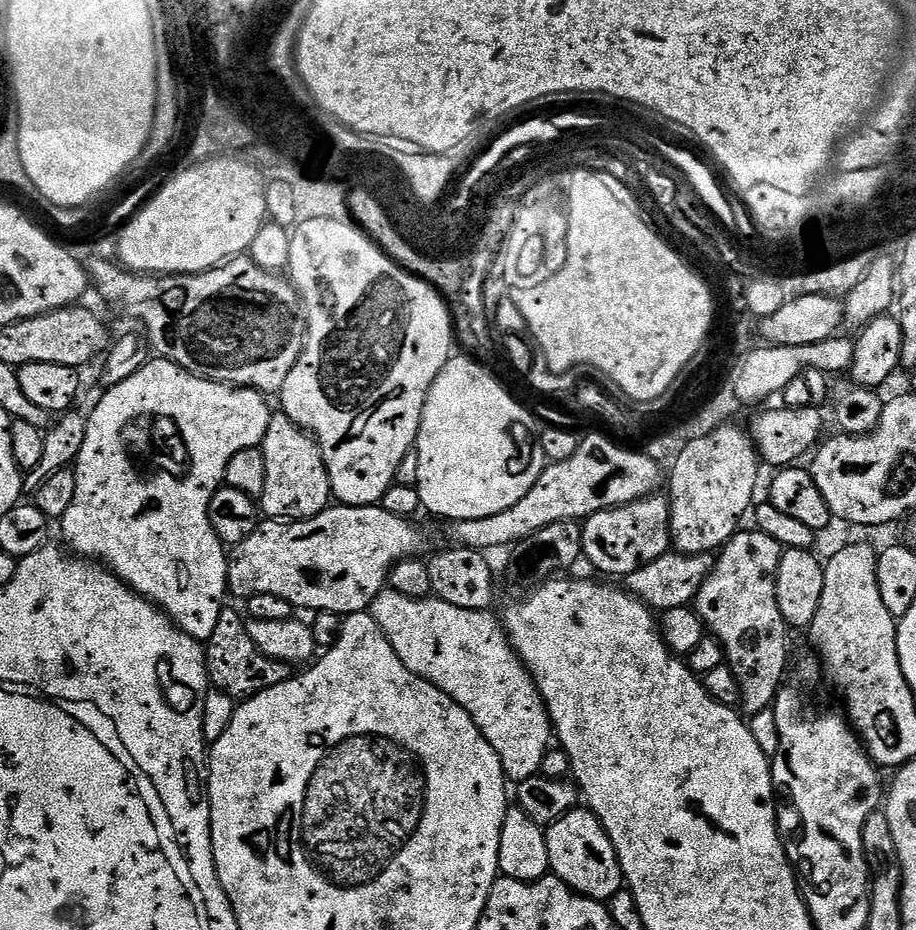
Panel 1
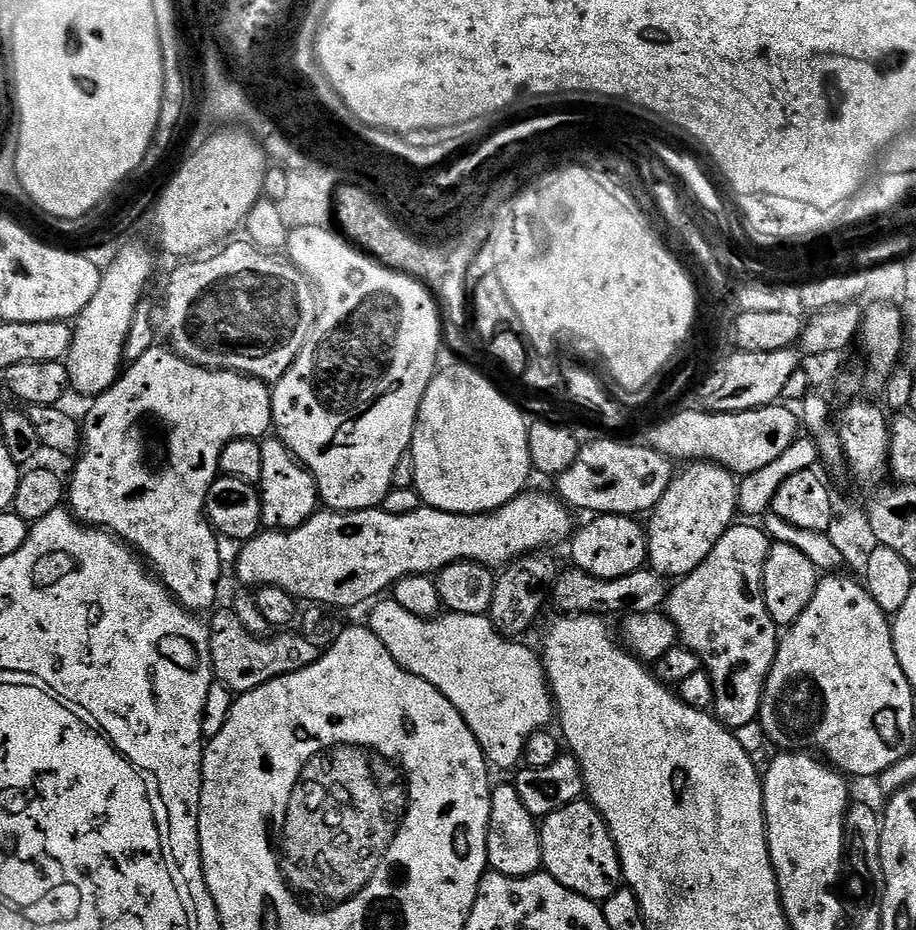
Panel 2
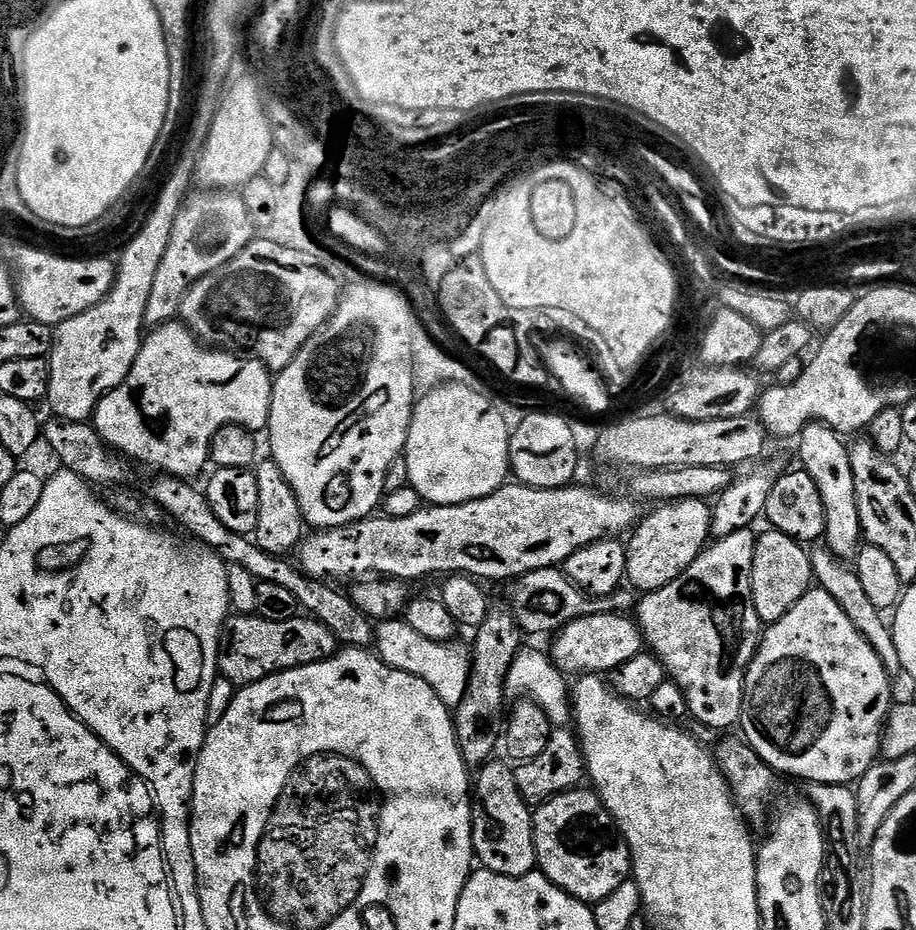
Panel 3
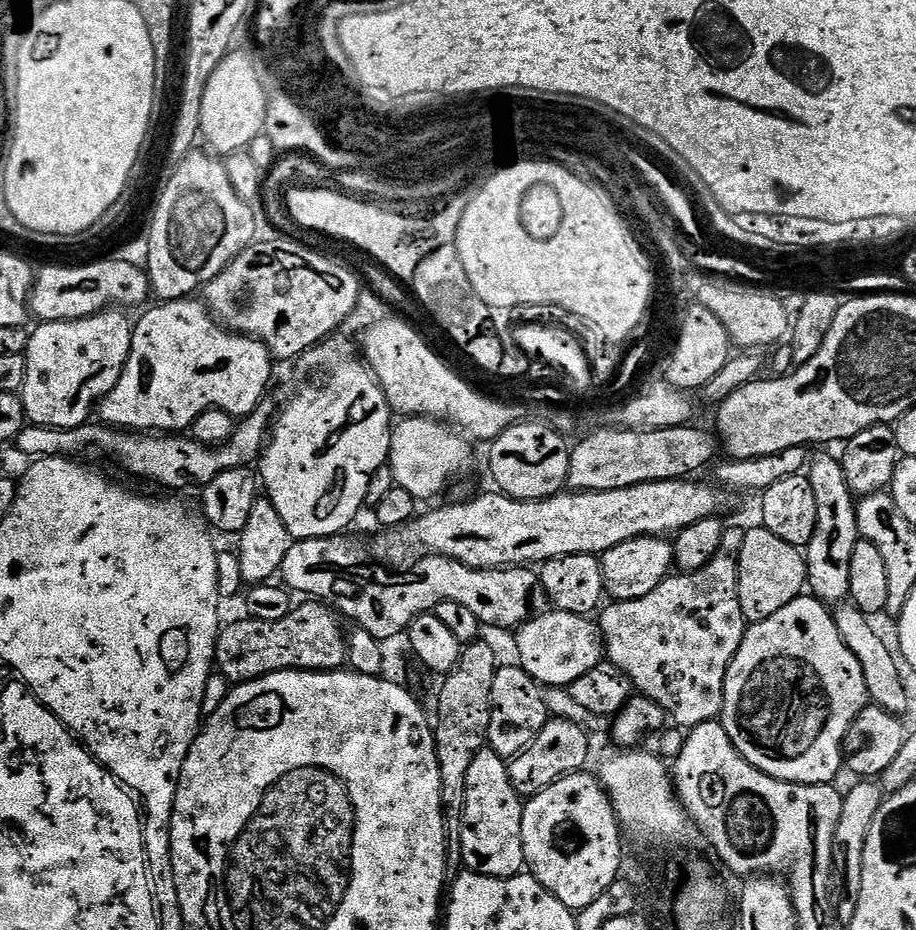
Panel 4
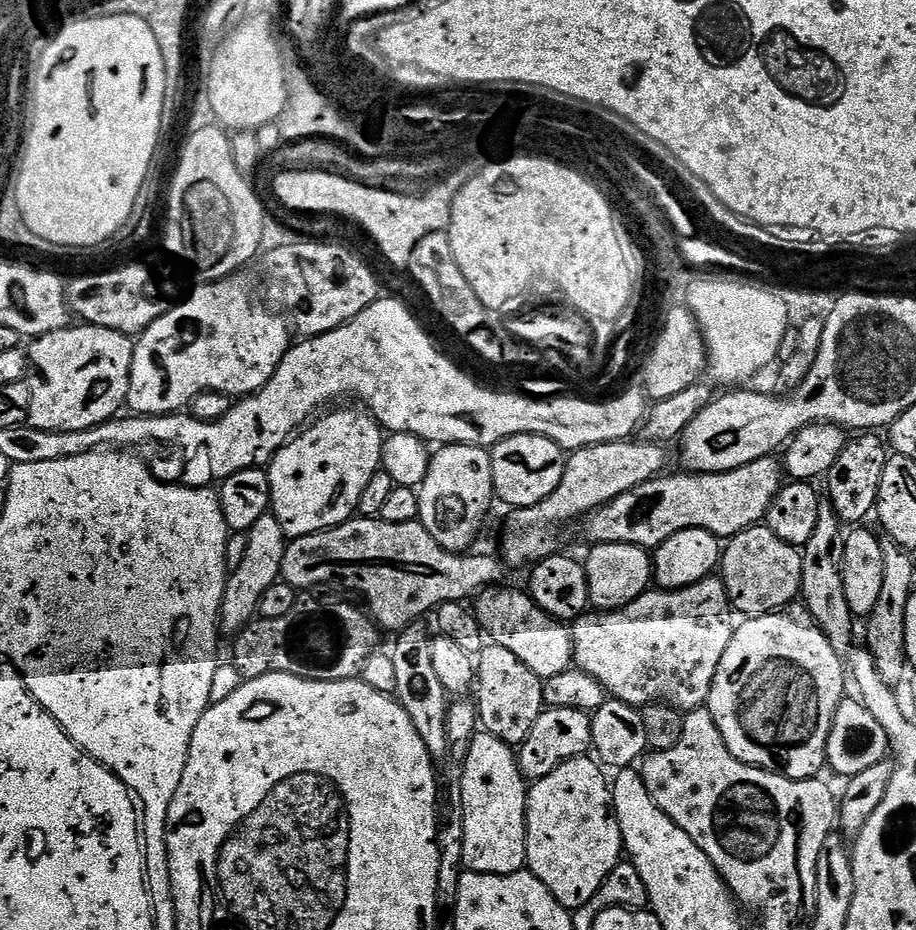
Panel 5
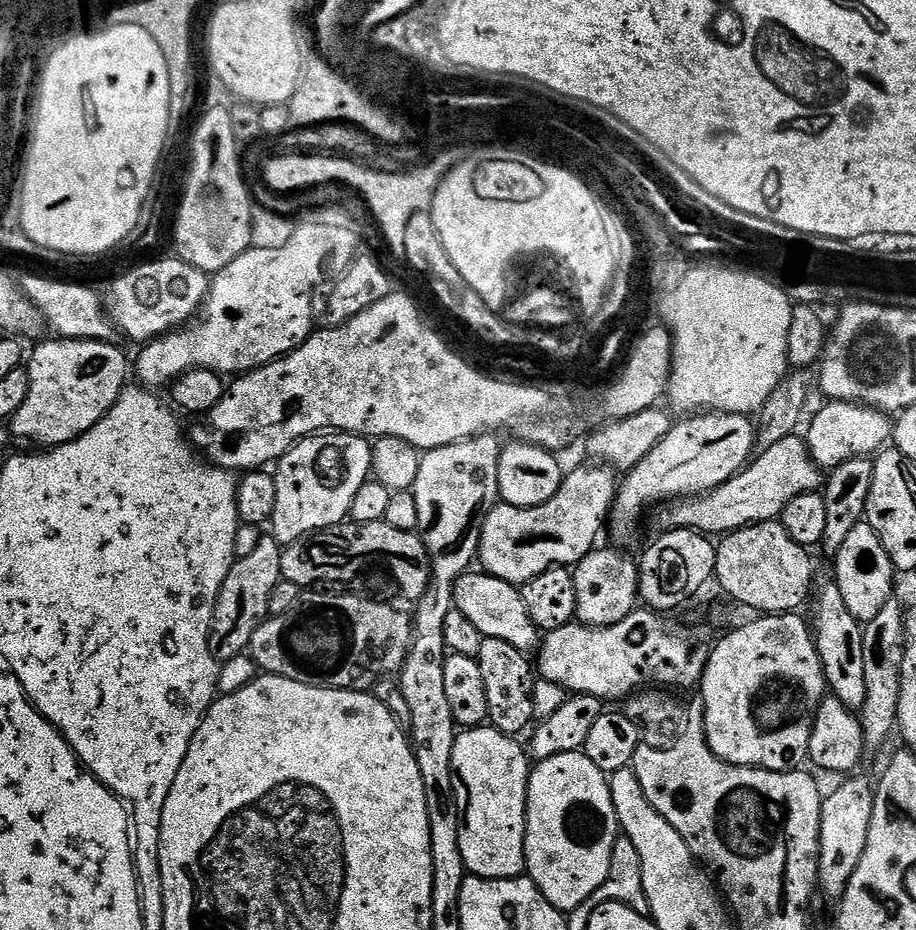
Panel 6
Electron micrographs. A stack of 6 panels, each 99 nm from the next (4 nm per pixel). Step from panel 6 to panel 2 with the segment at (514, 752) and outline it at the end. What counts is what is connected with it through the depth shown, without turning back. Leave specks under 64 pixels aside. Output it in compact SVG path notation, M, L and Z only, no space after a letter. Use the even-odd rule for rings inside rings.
M497 783L492 790L490 802L490 826L486 838L488 847L488 867L491 871L507 876L532 876L541 871L544 859L540 849L540 830L537 817L522 806L515 783Z

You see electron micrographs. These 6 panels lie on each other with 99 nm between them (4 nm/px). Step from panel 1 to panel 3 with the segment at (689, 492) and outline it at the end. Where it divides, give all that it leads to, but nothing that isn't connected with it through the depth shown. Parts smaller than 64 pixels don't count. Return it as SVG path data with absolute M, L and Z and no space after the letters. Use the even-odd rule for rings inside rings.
M674 500L653 508L656 509L637 523L626 540L626 580L640 594L674 582L690 562L700 557L712 536L712 508L707 500Z

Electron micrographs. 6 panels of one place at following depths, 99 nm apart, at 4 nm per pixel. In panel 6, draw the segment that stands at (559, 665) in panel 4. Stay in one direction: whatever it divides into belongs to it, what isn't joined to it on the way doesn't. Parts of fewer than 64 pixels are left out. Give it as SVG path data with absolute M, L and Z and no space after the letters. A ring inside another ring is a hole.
M469 570L458 578L452 602L455 611L466 614L466 619L474 622L484 637L501 639L522 653L531 653L531 648L533 651L542 639L536 624L526 614L526 604L522 602L519 587L483 570Z

